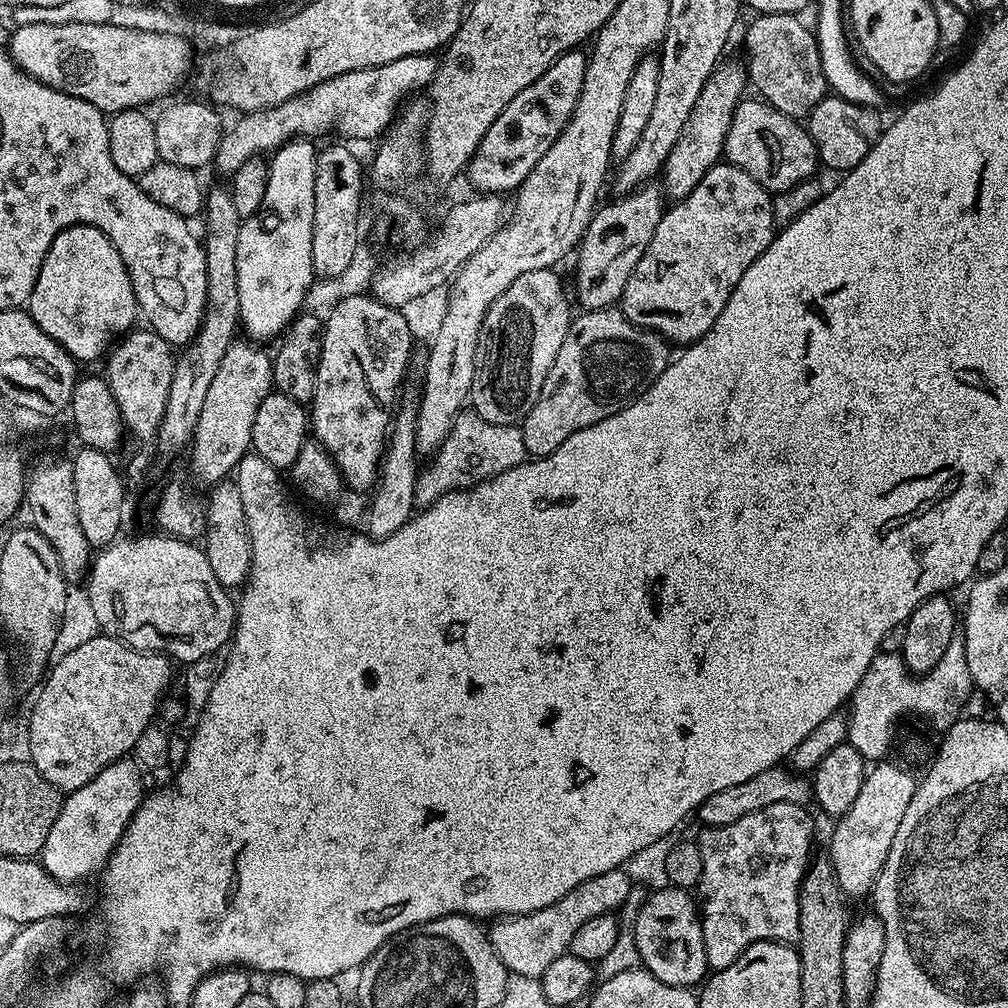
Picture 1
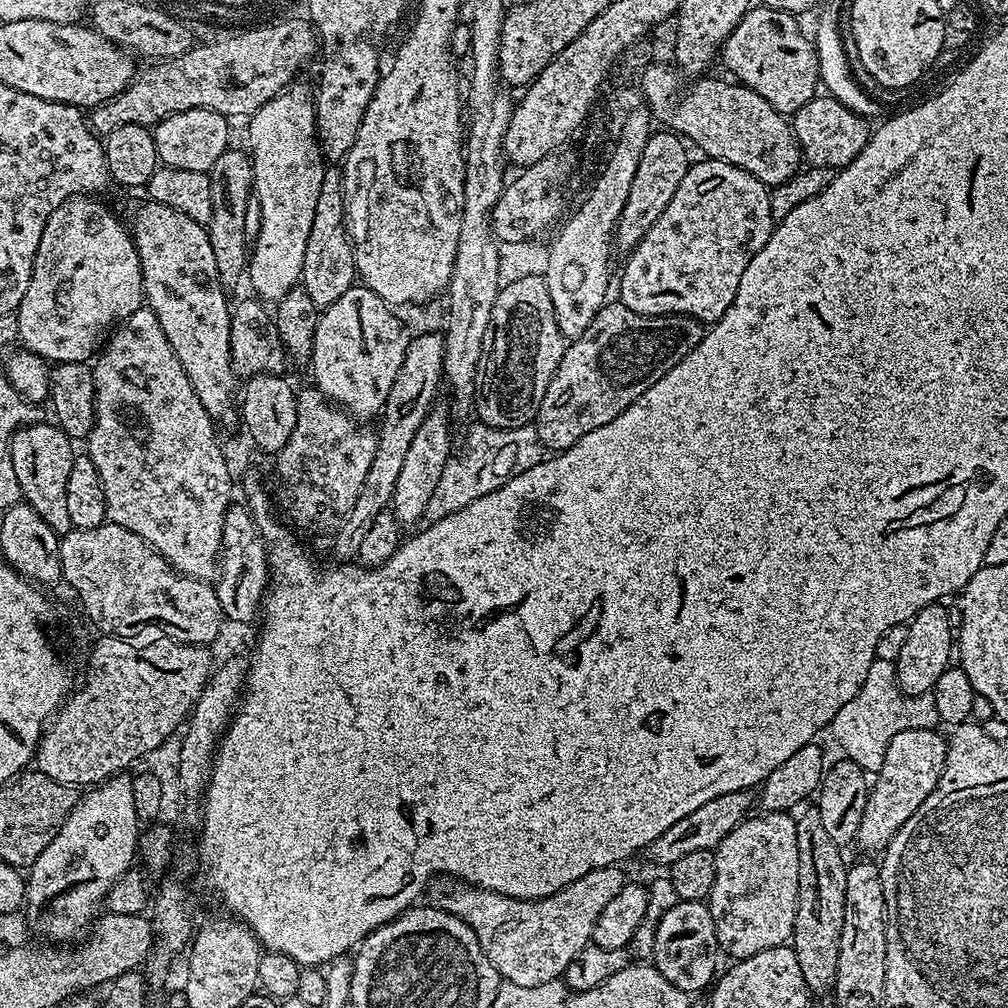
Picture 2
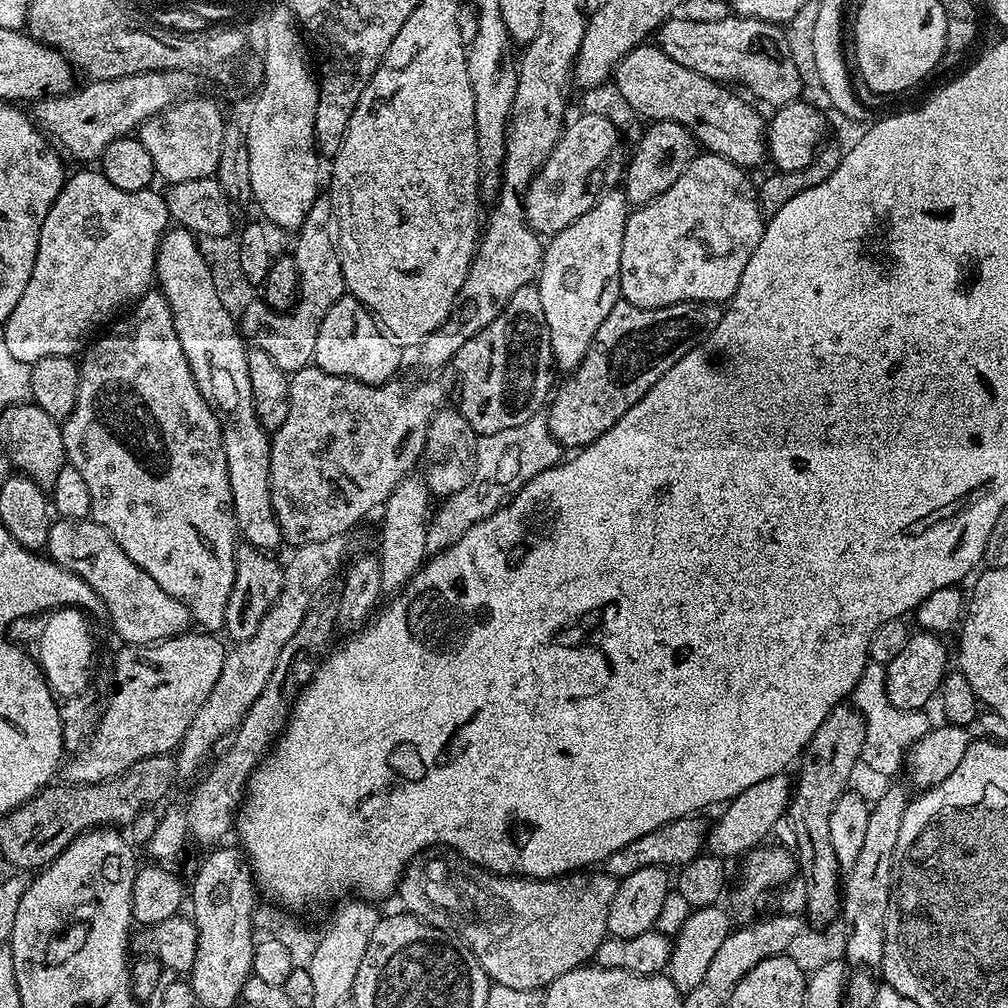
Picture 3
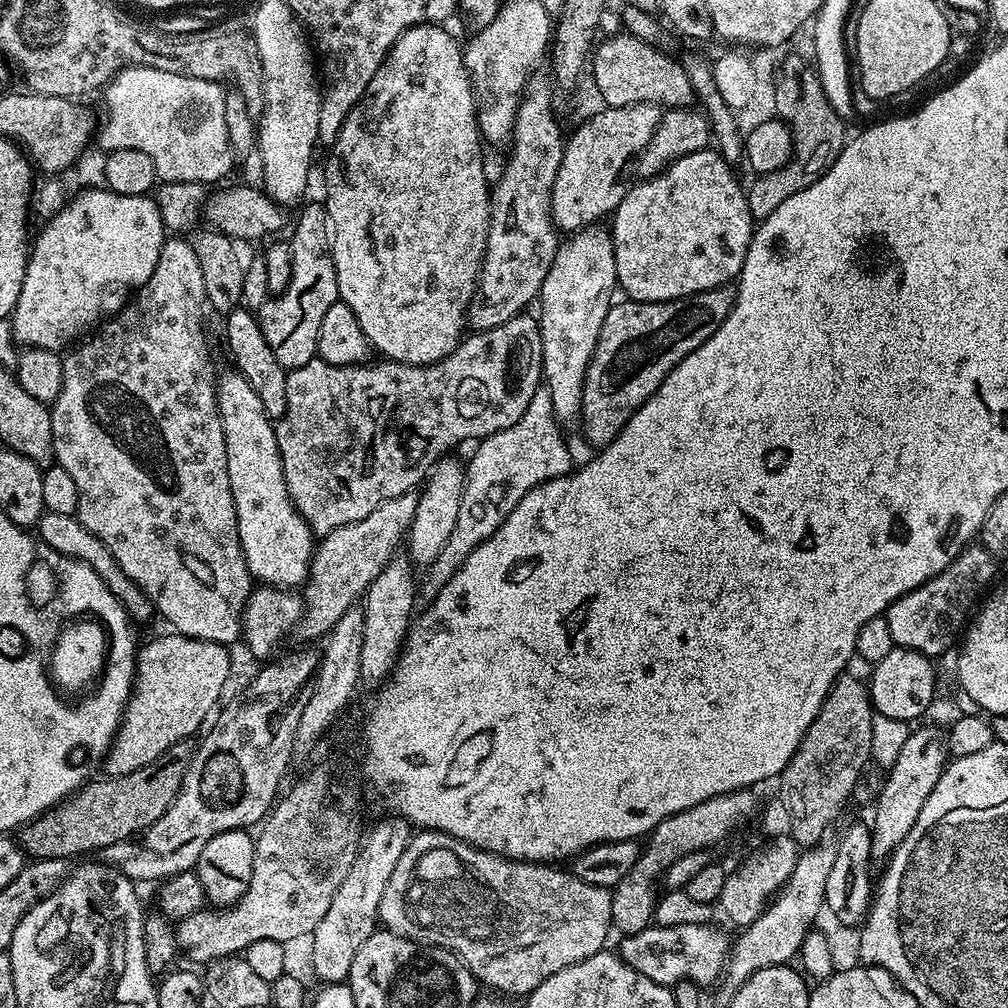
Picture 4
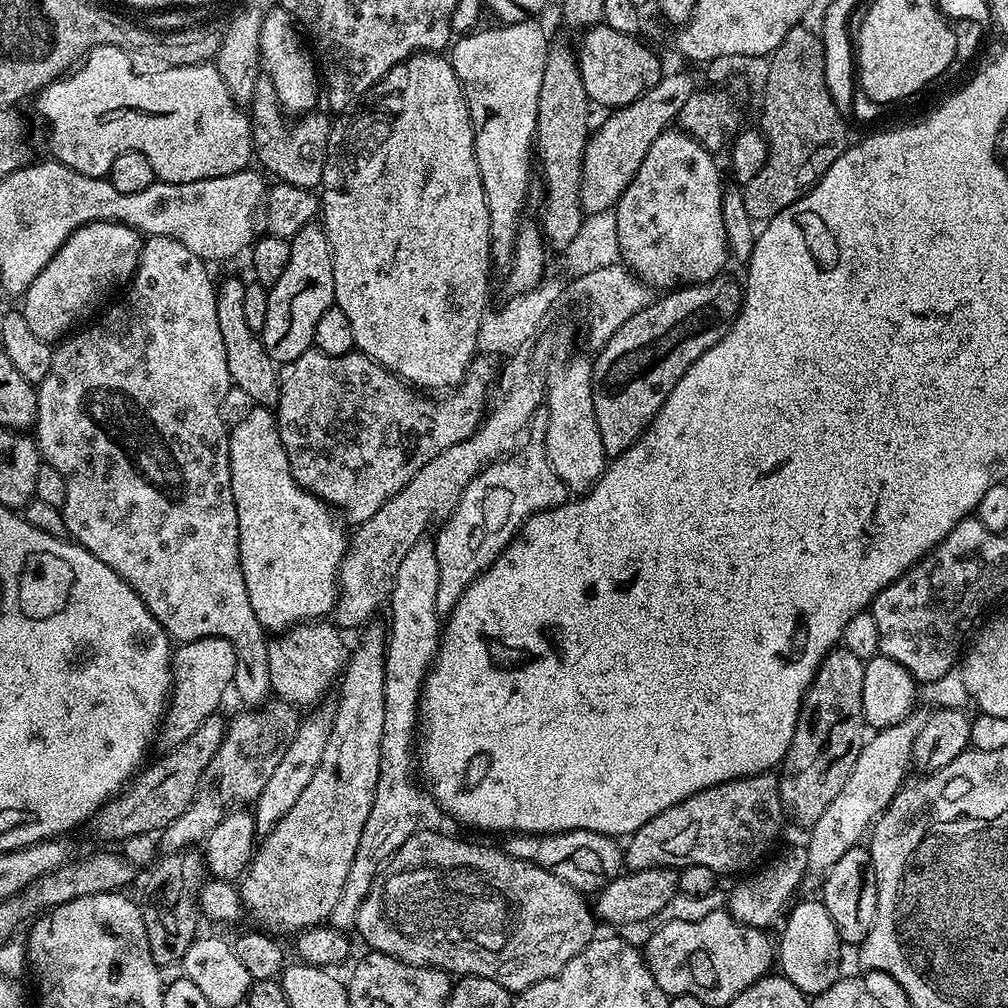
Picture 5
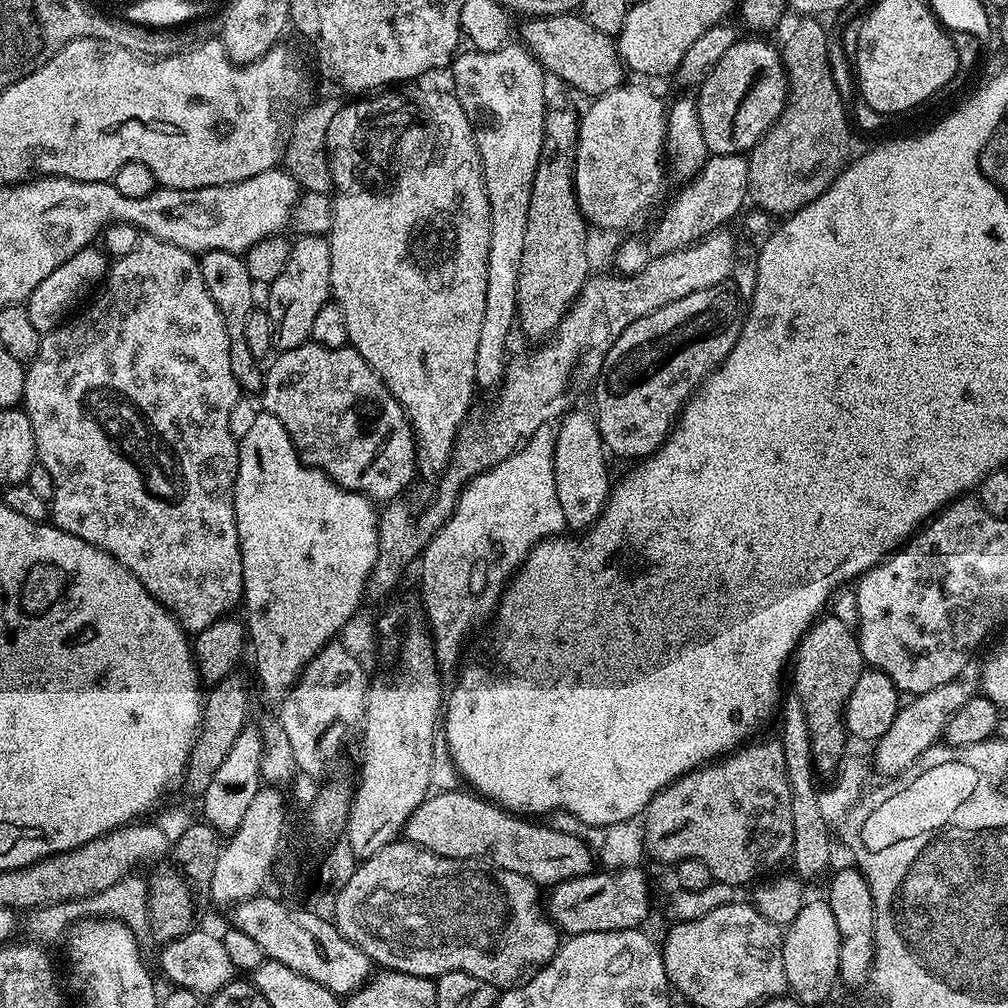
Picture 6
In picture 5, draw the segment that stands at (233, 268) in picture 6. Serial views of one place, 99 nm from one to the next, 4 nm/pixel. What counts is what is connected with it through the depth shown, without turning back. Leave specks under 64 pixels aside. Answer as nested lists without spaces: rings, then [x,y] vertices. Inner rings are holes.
[[[228,276],[224,281],[219,281],[216,284],[216,305],[218,306],[218,330],[222,330],[222,346],[226,346],[226,366],[230,370],[230,378],[232,379],[232,388],[235,391],[240,391],[242,395],[249,396],[252,399],[251,403],[253,405],[259,406],[261,408],[267,408],[269,410],[275,410],[280,402],[280,373],[278,371],[278,365],[270,358],[270,354],[266,354],[266,350],[264,349],[264,341],[261,339],[257,333],[252,332],[250,327],[245,319],[245,309],[242,306],[242,302],[245,301],[246,290],[245,290],[245,281],[240,281],[236,276]]]

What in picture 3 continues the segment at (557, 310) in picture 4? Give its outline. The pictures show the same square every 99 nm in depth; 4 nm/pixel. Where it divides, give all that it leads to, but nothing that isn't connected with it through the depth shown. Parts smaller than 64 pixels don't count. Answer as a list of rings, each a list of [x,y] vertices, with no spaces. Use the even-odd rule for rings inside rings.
[[[613,186],[599,196],[594,206],[582,214],[566,230],[547,241],[544,256],[540,260],[538,287],[542,298],[542,314],[546,314],[546,326],[550,330],[550,350],[557,369],[577,368],[598,334],[598,326],[606,322],[606,314],[614,310],[620,294],[620,263],[622,262],[622,234],[626,234],[626,222],[630,205],[623,187]]]

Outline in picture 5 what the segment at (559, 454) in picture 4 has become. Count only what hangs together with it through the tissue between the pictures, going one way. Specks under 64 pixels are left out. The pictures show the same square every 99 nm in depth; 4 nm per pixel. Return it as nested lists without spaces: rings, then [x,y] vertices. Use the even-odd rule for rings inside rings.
[[[531,446],[483,468],[472,479],[470,486],[462,494],[462,498],[456,503],[456,509],[447,517],[444,529],[434,536],[436,553],[438,554],[438,598],[436,599],[436,611],[441,614],[451,613],[452,608],[462,594],[472,583],[486,571],[491,564],[506,550],[506,546],[517,539],[518,533],[524,527],[524,521],[528,517],[540,512],[544,508],[550,508],[563,504],[569,499],[570,493],[564,487],[564,483],[554,474],[554,470],[548,464],[548,459],[543,447]]]

